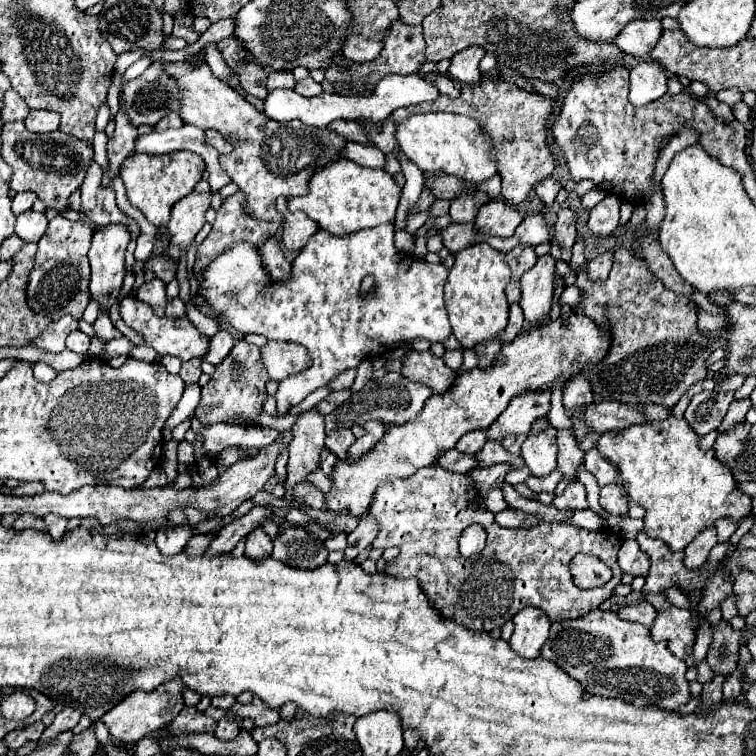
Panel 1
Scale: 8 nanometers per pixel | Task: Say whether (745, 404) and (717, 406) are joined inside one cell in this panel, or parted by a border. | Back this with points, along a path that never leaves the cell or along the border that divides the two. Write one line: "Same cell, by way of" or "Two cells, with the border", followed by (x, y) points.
Two cells, with the border (717, 430), (719, 428), (719, 425), (721, 424), (721, 421), (723, 421), (723, 417), (725, 417), (725, 415), (727, 414), (729, 405), (734, 400)

